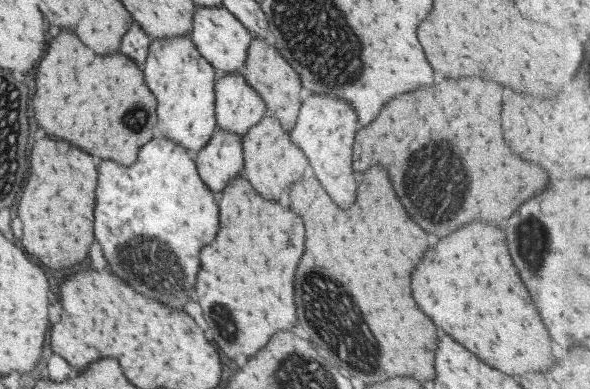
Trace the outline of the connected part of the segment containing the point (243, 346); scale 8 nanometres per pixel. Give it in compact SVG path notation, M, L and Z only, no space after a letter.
M235 178L233 182L229 182L229 186L223 190L221 194L221 202L219 202L219 208L221 208L221 230L217 234L217 242L211 242L209 246L205 246L205 250L201 250L201 274L197 274L197 286L195 286L195 292L197 292L197 298L199 298L199 304L203 308L203 314L205 314L205 320L213 332L213 342L229 356L229 358L237 358L239 354L243 356L253 356L257 354L267 342L269 338L279 332L279 330L291 330L297 322L297 308L295 308L295 298L293 298L293 280L295 280L295 270L299 266L299 260L303 256L303 250L305 250L305 228L303 228L303 222L297 214L291 214L289 208L283 208L281 204L277 202L267 202L263 200L253 188L251 184L245 180L245 178Z

